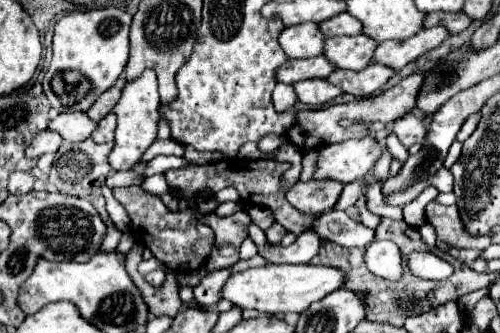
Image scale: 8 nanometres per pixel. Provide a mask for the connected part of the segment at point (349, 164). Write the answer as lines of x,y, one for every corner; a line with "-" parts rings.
373,138
347,140
319,148
313,180
337,180
341,184
363,178
377,162
383,144

